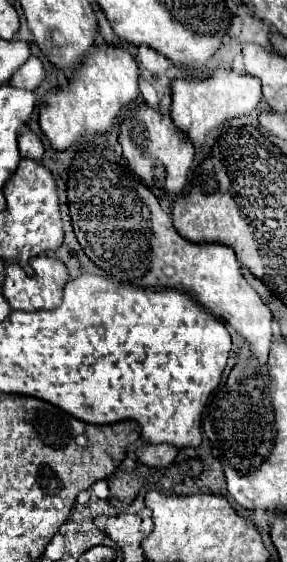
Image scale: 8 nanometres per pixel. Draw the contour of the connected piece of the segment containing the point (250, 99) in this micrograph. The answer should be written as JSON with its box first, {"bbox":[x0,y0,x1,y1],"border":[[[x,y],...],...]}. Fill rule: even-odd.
{"bbox":[171,66,261,144],"border":[[[221,66],[211,72],[205,80],[173,80],[171,84],[173,104],[171,104],[171,118],[181,128],[193,144],[203,144],[205,136],[211,128],[221,130],[225,122],[235,116],[249,114],[261,102],[261,82],[249,74],[239,74],[233,68]]]}

